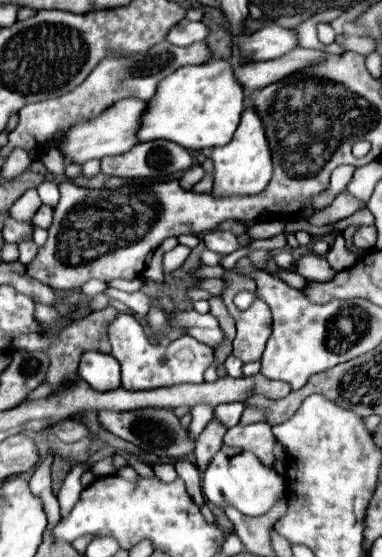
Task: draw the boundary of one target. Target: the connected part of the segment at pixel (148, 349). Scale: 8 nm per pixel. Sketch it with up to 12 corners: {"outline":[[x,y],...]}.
{"outline":[[132,315],[110,323],[128,391],[202,383],[212,347],[152,345]]}

